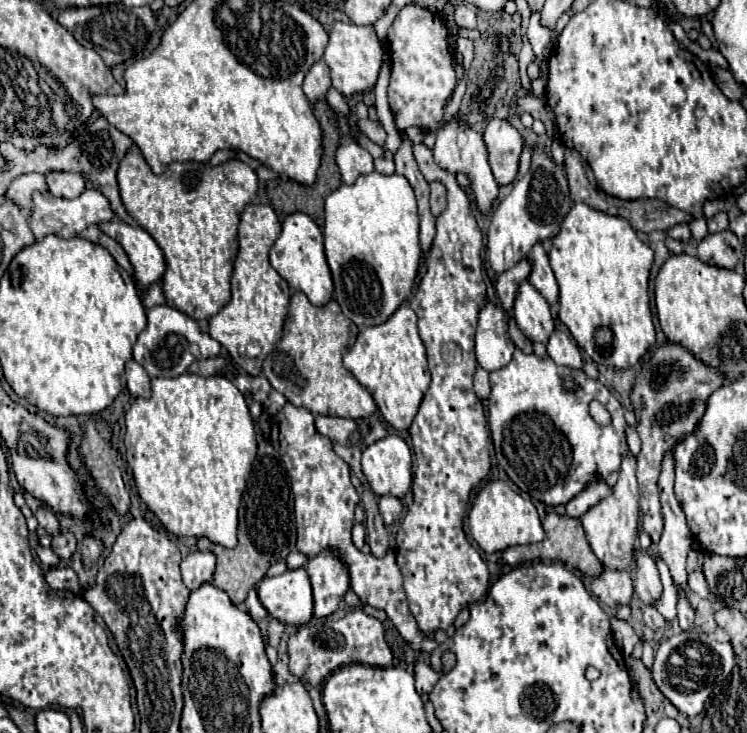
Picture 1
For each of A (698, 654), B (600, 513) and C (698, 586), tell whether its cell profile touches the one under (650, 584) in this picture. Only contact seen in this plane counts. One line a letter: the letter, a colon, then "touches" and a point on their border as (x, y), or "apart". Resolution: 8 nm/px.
A: apart
B: touches (631, 558)
C: apart

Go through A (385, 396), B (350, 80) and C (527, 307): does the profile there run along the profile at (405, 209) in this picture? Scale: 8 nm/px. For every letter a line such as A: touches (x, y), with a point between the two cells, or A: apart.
A: touches (387, 319)
B: apart
C: apart

